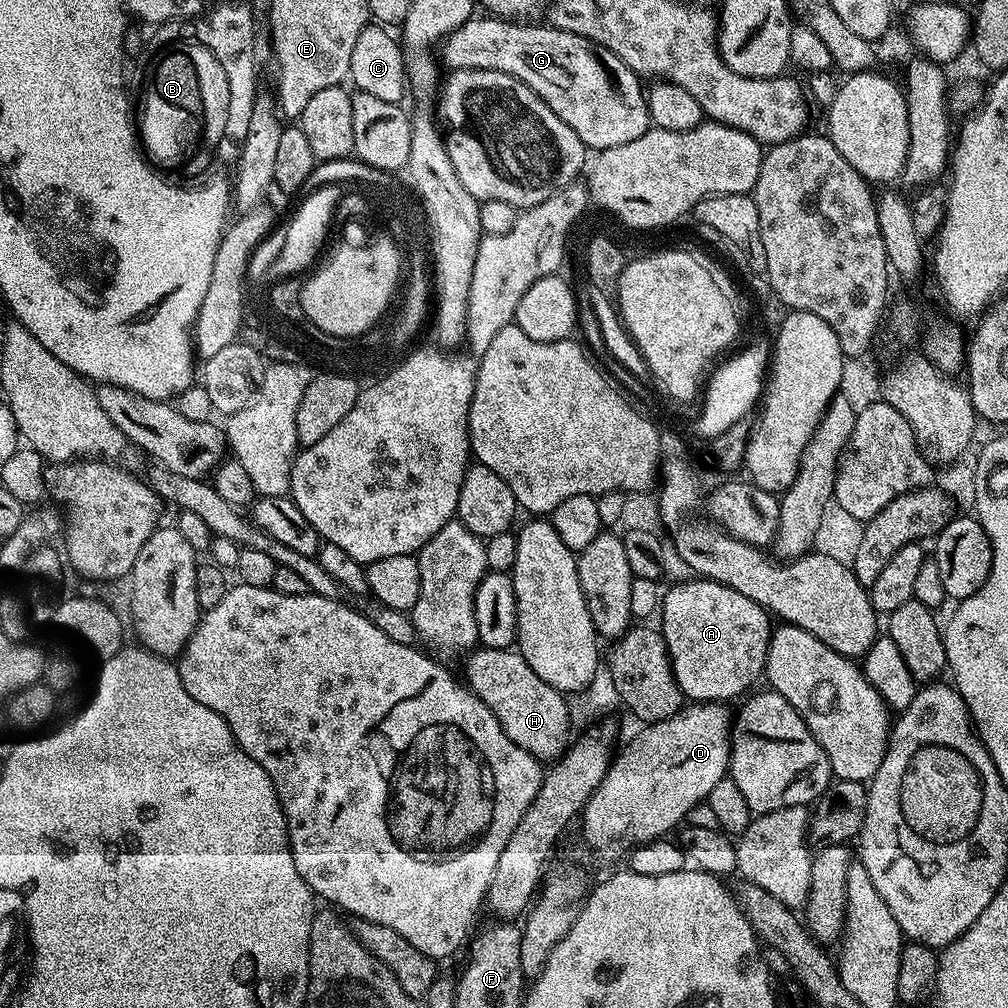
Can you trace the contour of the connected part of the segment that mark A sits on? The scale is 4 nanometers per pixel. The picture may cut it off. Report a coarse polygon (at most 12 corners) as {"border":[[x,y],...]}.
{"border":[[691,579],[658,612],[692,702],[764,676],[773,617],[729,584]]}

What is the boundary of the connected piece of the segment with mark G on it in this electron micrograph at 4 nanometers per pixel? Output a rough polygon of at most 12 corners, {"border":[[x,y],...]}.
{"border":[[487,14],[445,69],[518,78],[588,150],[648,132],[645,85],[610,50]]}

